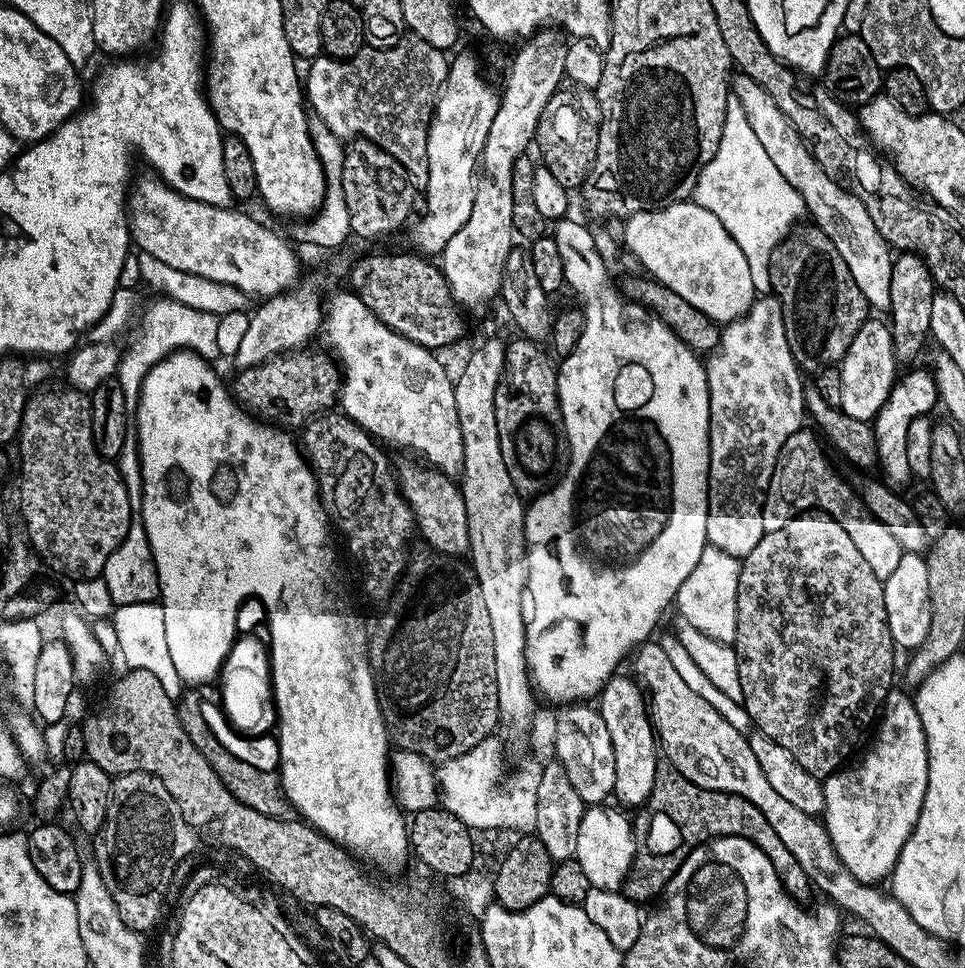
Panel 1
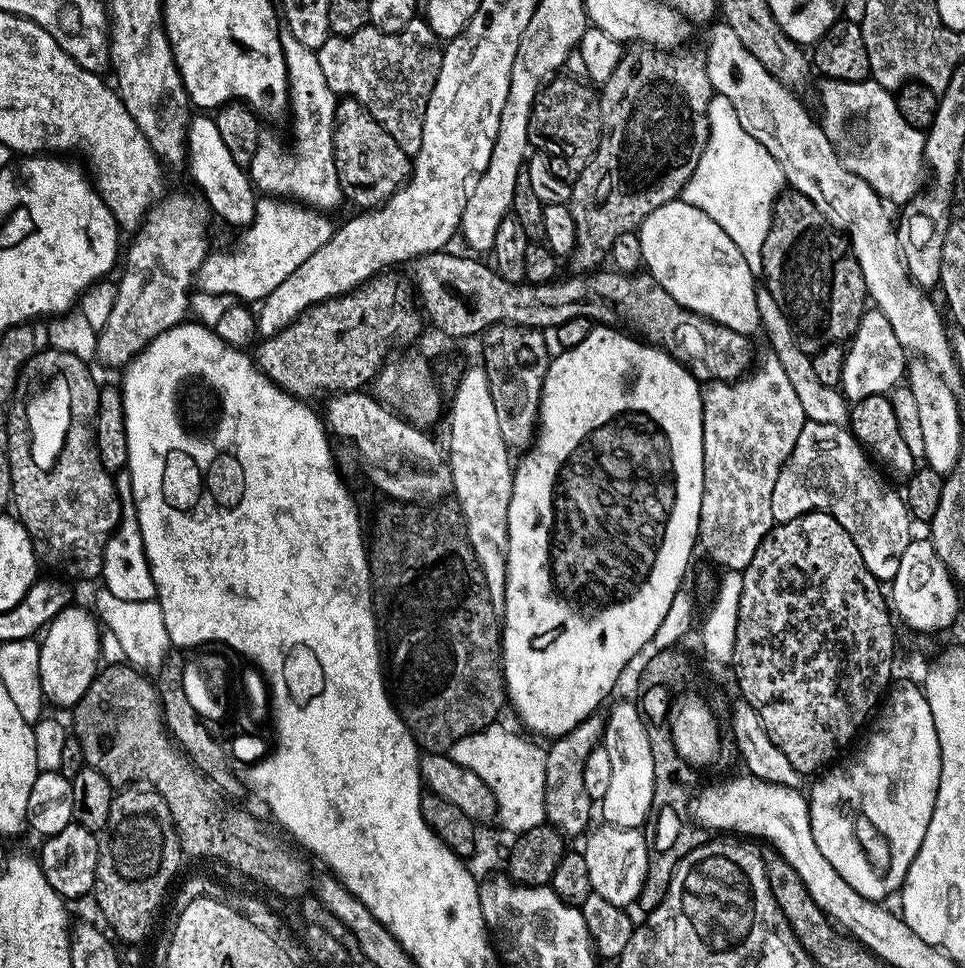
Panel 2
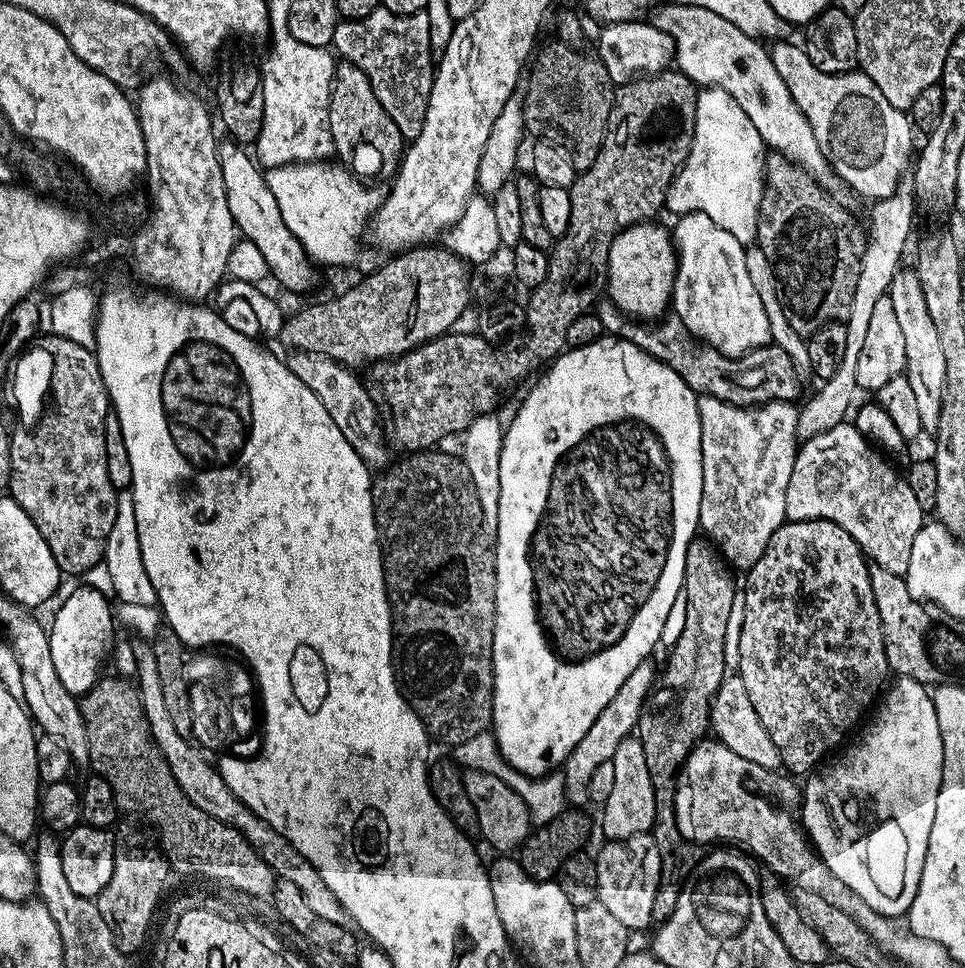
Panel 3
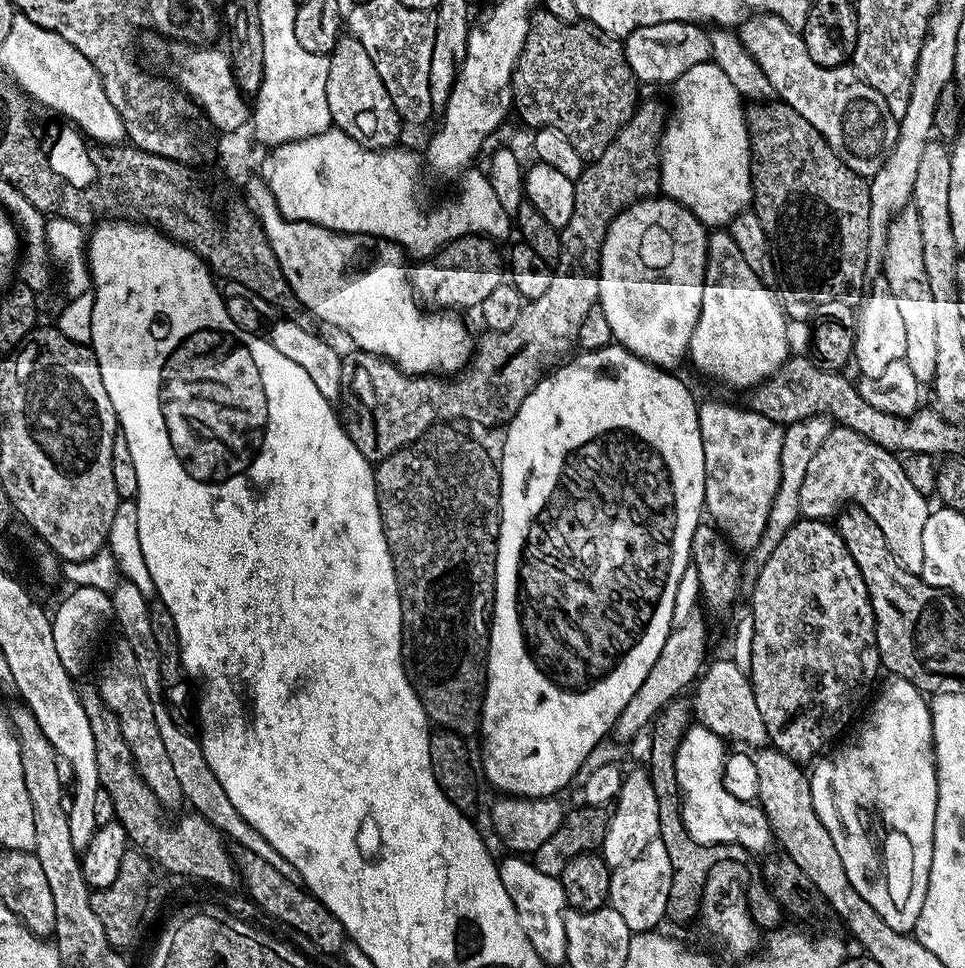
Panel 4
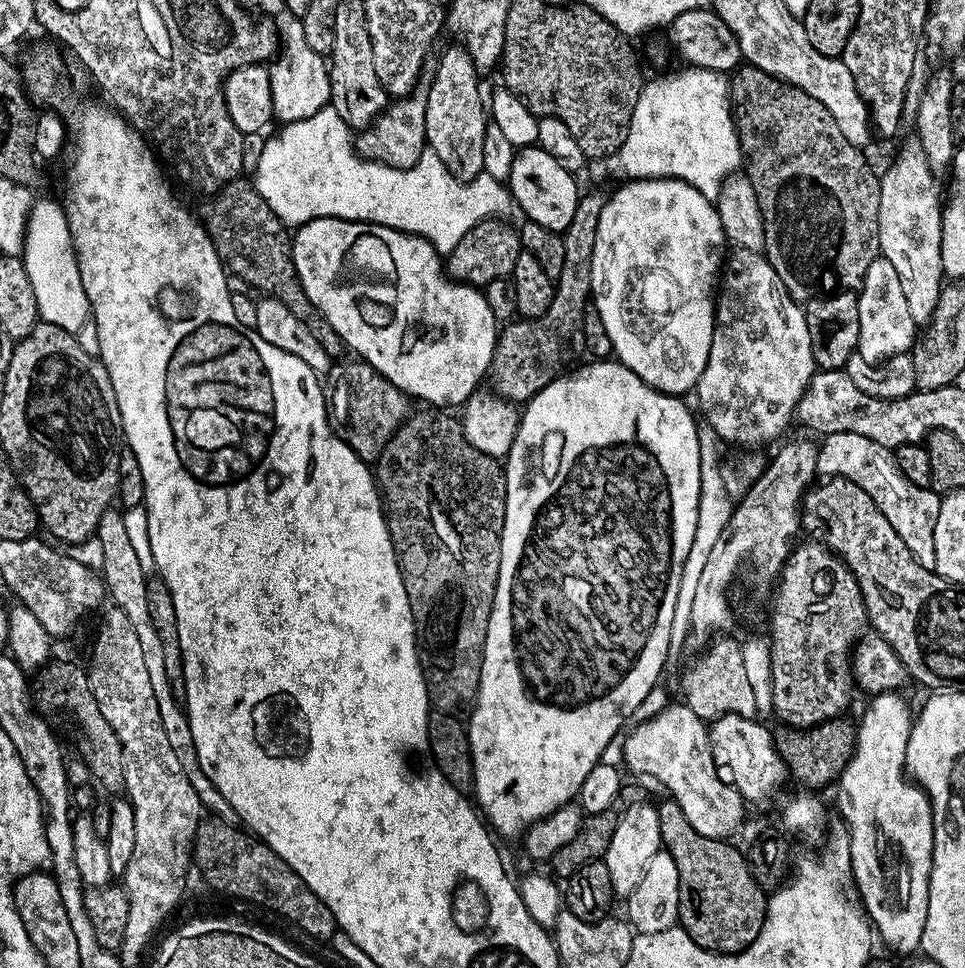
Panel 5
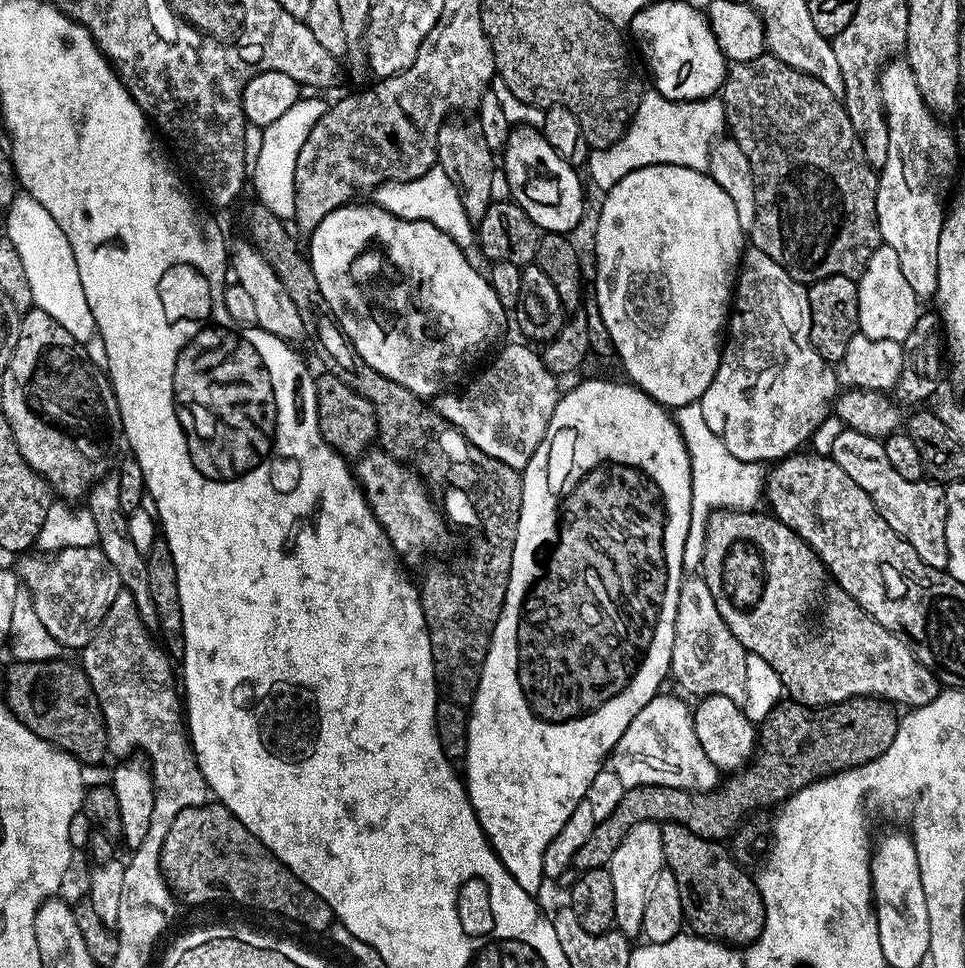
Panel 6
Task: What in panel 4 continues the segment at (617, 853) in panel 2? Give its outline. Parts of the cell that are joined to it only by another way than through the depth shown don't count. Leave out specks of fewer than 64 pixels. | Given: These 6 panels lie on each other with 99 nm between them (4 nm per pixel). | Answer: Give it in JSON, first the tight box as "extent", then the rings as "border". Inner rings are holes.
{"extent":[608,838,671,934],"border":[[[659,838],[651,840],[638,858],[612,869],[608,904],[618,910],[618,914],[622,914],[626,926],[633,934],[659,929],[659,924],[665,923],[668,915],[671,881],[670,854],[666,854],[666,846]]]}

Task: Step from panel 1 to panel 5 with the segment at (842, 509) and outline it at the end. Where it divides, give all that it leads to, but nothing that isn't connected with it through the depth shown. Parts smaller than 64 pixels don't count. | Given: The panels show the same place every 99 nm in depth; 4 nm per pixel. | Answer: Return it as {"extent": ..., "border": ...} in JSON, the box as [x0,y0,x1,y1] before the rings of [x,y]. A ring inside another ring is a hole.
{"extent":[817,434,941,568],"border":[[[830,434],[819,441],[817,450],[817,473],[821,477],[841,476],[866,490],[870,498],[886,514],[886,522],[898,530],[898,538],[906,542],[912,557],[923,568],[934,565],[934,522],[938,522],[941,497],[931,488],[919,488],[898,470],[891,448],[878,446],[862,434]]]}

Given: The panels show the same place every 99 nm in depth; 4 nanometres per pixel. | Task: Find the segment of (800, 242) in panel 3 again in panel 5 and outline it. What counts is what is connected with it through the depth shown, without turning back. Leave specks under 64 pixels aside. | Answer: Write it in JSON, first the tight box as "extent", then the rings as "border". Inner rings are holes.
{"extent":[730,66,880,302],"border":[[[741,66],[731,73],[730,99],[746,175],[754,186],[754,194],[758,194],[762,210],[763,253],[782,278],[782,286],[798,302],[837,290],[859,290],[864,285],[866,270],[870,270],[870,262],[880,255],[878,172],[868,165],[865,153],[838,130],[838,122],[834,122],[830,110],[818,98],[810,98],[806,90],[798,90],[760,68]]]}

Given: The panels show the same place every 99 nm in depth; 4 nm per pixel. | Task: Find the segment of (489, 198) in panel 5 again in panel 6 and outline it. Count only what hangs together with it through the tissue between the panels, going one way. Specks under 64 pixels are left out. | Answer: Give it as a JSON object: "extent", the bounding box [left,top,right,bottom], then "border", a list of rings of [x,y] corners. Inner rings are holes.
{"extent":[250,94,474,250],"border":[[[308,94],[296,100],[278,122],[270,122],[262,134],[262,151],[258,154],[258,166],[250,169],[250,184],[256,187],[255,199],[266,206],[279,220],[291,221],[296,214],[294,198],[294,174],[296,173],[296,155],[304,145],[310,130],[322,118],[322,114],[330,107],[329,101],[319,100],[319,95]],[[438,166],[431,168],[422,178],[413,180],[391,180],[385,184],[379,184],[374,190],[375,207],[386,210],[403,220],[421,220],[430,222],[442,230],[458,247],[465,250],[471,249],[474,244],[474,225],[463,210],[462,199],[458,196],[458,190],[454,183],[443,173]]]}

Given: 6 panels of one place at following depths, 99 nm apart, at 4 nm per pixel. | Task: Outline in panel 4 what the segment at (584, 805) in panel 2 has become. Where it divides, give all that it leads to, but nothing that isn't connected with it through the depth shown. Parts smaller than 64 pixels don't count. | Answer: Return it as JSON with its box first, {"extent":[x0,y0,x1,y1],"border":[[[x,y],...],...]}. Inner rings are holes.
{"extent":[614,612,708,742],"border":[[[700,612],[693,613],[685,623],[673,627],[672,632],[667,636],[667,640],[662,651],[658,656],[658,662],[650,666],[650,674],[646,674],[646,682],[626,702],[626,708],[616,719],[614,736],[617,741],[627,742],[626,740],[634,737],[644,728],[647,729],[660,711],[672,700],[681,695],[683,688],[691,689],[695,685],[702,669],[705,667],[706,642],[708,640],[708,628]]]}

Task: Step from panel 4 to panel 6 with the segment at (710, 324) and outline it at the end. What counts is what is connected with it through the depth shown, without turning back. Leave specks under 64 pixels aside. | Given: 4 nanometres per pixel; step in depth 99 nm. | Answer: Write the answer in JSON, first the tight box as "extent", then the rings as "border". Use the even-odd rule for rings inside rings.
{"extent":[698,247,838,464],"border":[[[745,247],[730,312],[716,377],[698,401],[702,415],[734,458],[755,464],[783,460],[785,456],[799,453],[803,449],[800,447],[815,434],[816,427],[830,416],[830,405],[838,395],[837,369],[823,360],[812,345],[807,287],[778,266],[770,254]]]}

